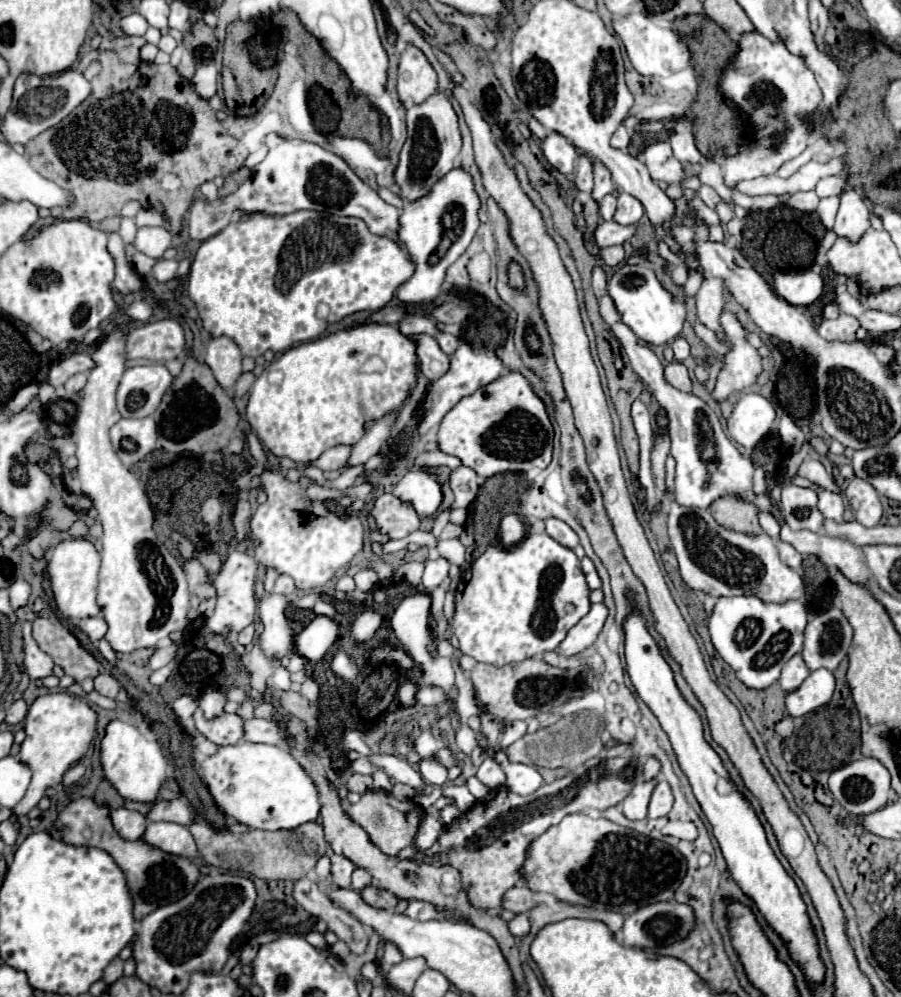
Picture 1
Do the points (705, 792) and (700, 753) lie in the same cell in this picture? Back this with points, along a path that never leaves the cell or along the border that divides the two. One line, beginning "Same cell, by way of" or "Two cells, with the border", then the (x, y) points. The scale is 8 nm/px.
Same cell, by way of (703, 773)

